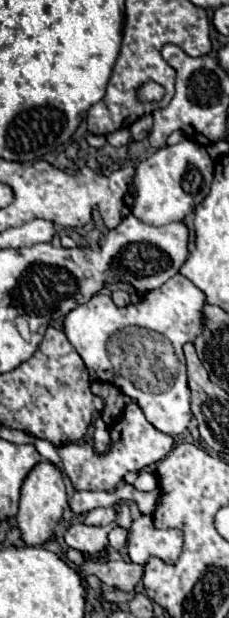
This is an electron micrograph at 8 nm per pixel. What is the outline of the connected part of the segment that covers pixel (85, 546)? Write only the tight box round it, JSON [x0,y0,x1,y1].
[63,523,117,553]

